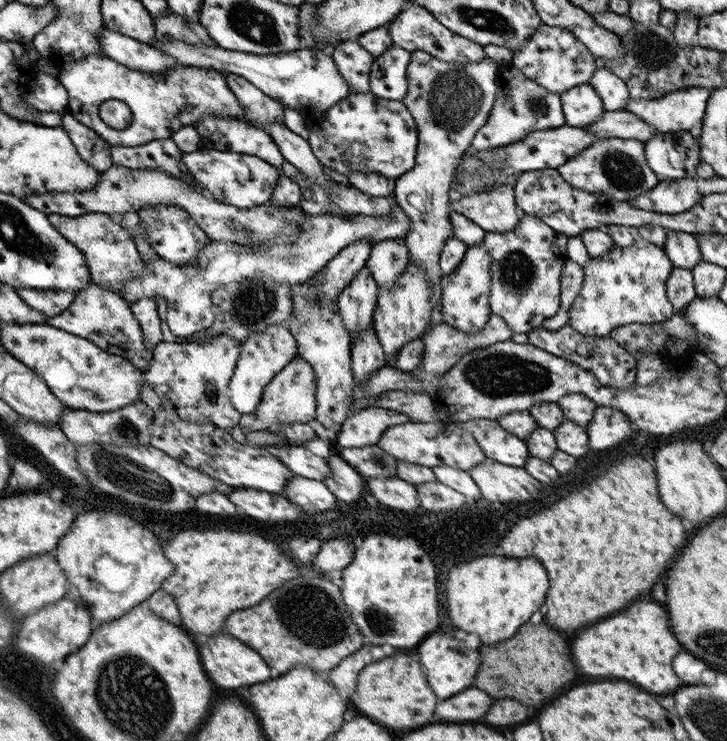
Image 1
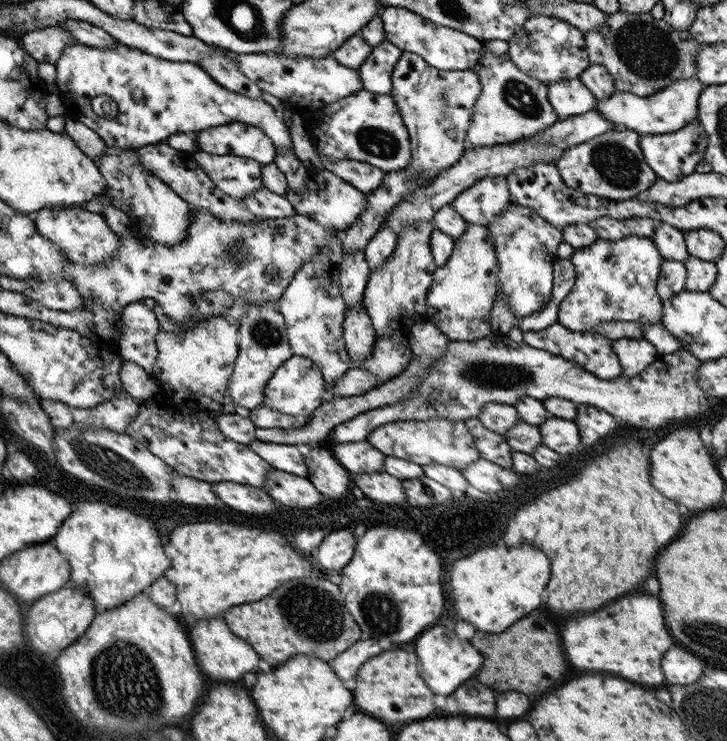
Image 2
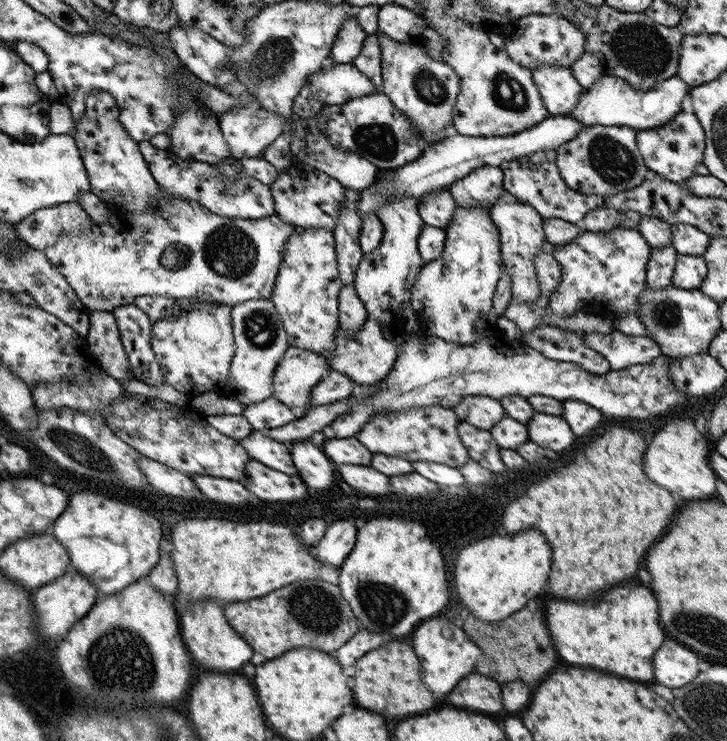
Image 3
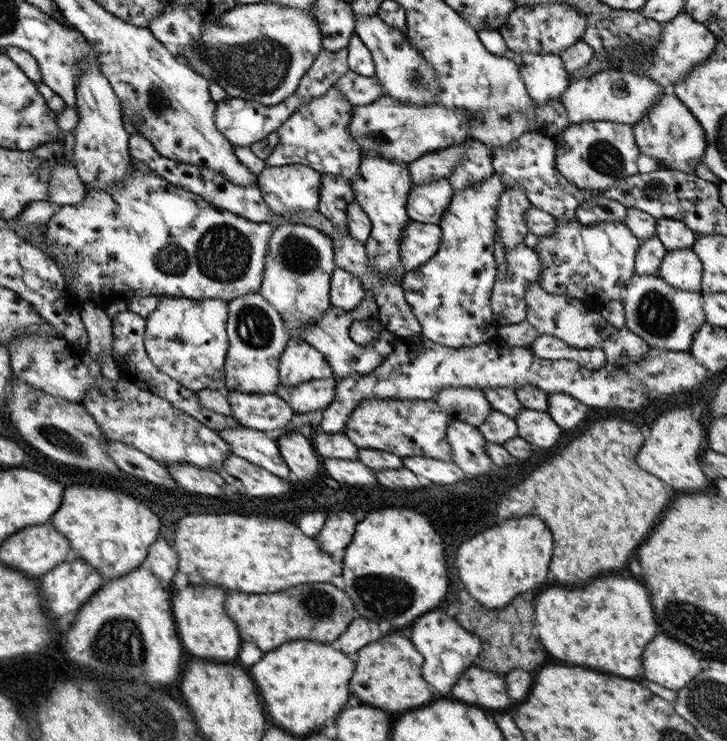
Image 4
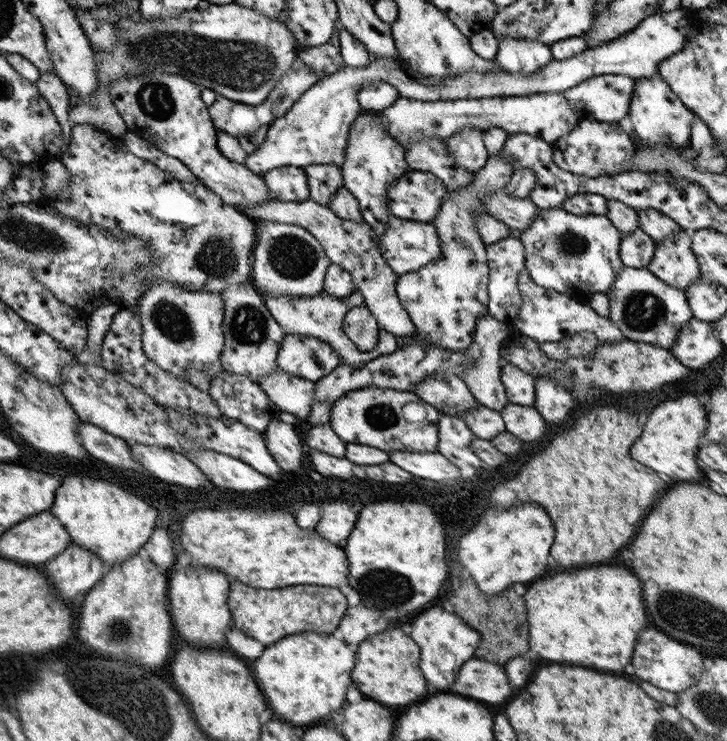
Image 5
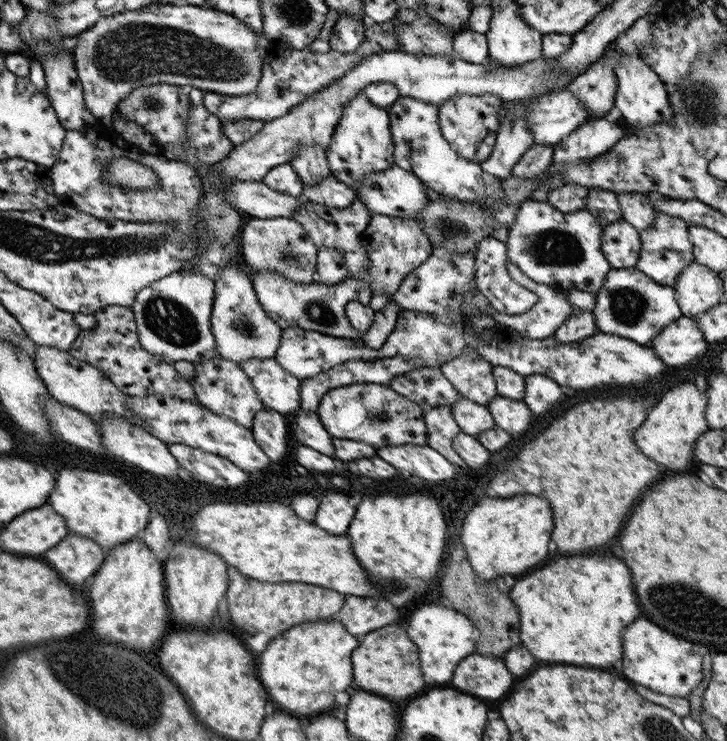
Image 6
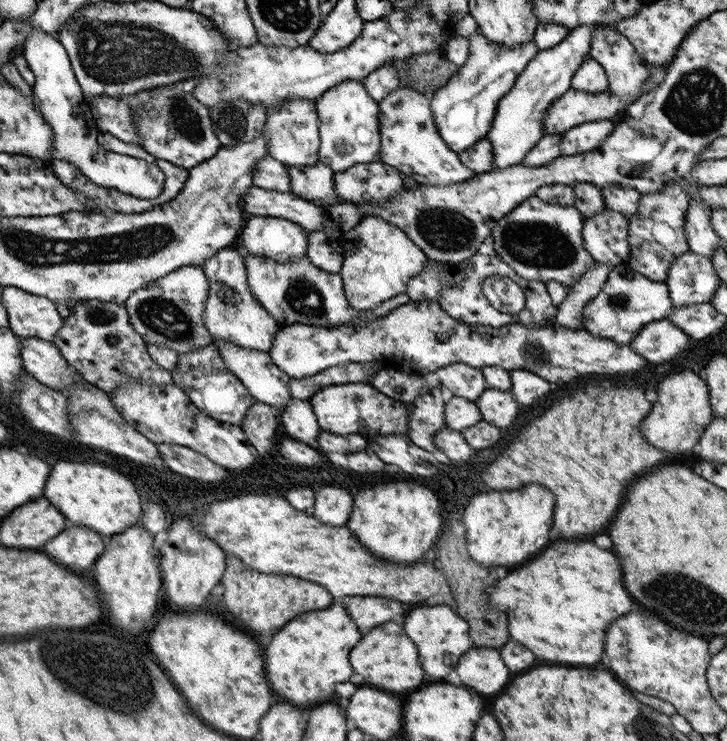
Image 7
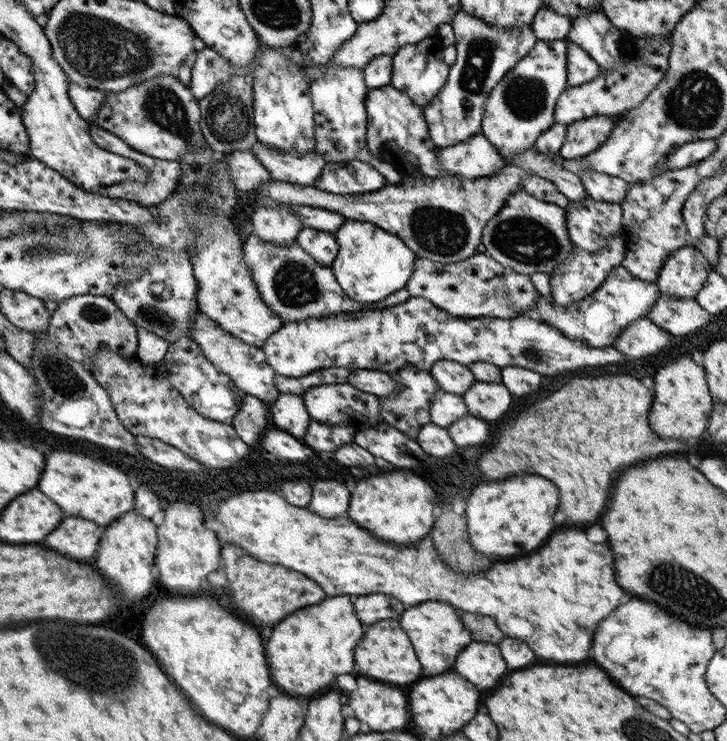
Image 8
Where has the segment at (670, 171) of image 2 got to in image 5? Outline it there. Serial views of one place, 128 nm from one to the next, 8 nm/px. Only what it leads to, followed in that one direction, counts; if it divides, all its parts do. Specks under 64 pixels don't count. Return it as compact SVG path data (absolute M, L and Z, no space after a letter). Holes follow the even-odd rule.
M659 76L633 79L633 94L627 110L629 124L633 134L647 142L647 146L671 146L671 148L687 148L691 142L693 116L691 111L675 96L675 93Z

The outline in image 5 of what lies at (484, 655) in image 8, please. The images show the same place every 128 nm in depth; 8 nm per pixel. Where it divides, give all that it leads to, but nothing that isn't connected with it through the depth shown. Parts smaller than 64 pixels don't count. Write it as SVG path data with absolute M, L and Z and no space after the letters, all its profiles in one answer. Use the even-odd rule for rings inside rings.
M475 658L461 664L451 690L475 702L487 704L501 704L511 696L503 665Z

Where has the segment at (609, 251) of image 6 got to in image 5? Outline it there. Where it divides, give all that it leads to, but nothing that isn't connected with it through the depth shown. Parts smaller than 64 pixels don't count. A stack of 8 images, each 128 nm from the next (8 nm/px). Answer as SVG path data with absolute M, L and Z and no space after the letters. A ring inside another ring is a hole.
M641 229L623 232L619 242L619 259L624 267L645 268L653 256L654 240Z

